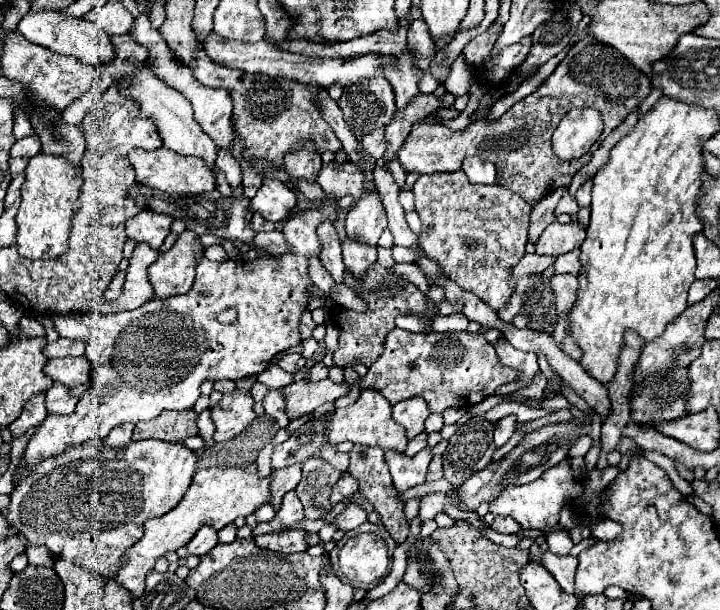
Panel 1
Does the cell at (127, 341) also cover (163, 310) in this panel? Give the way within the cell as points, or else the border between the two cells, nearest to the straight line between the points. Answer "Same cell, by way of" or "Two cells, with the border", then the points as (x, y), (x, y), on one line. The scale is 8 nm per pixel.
Same cell, by way of (156, 340)

